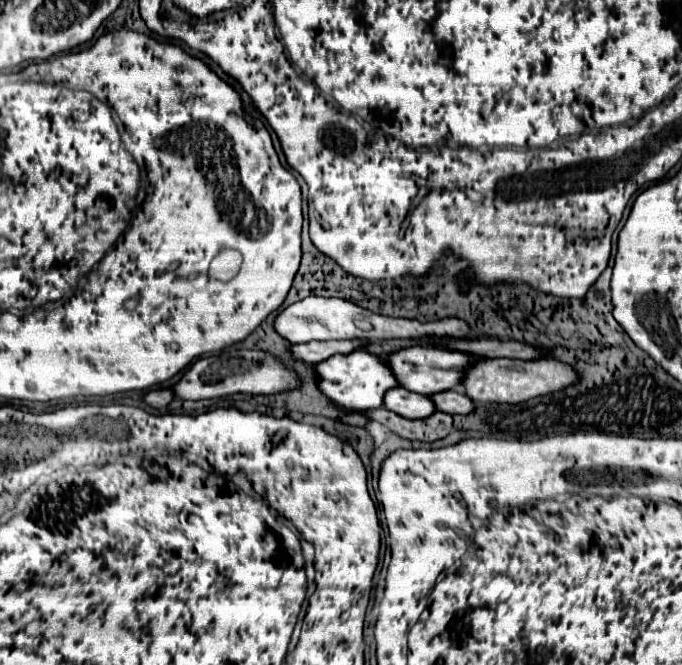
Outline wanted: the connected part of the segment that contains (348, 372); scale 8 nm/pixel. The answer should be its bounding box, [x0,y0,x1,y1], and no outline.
[316,351,400,411]

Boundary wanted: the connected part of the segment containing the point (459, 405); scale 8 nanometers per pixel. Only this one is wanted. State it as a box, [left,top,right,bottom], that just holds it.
[432,391,474,415]

